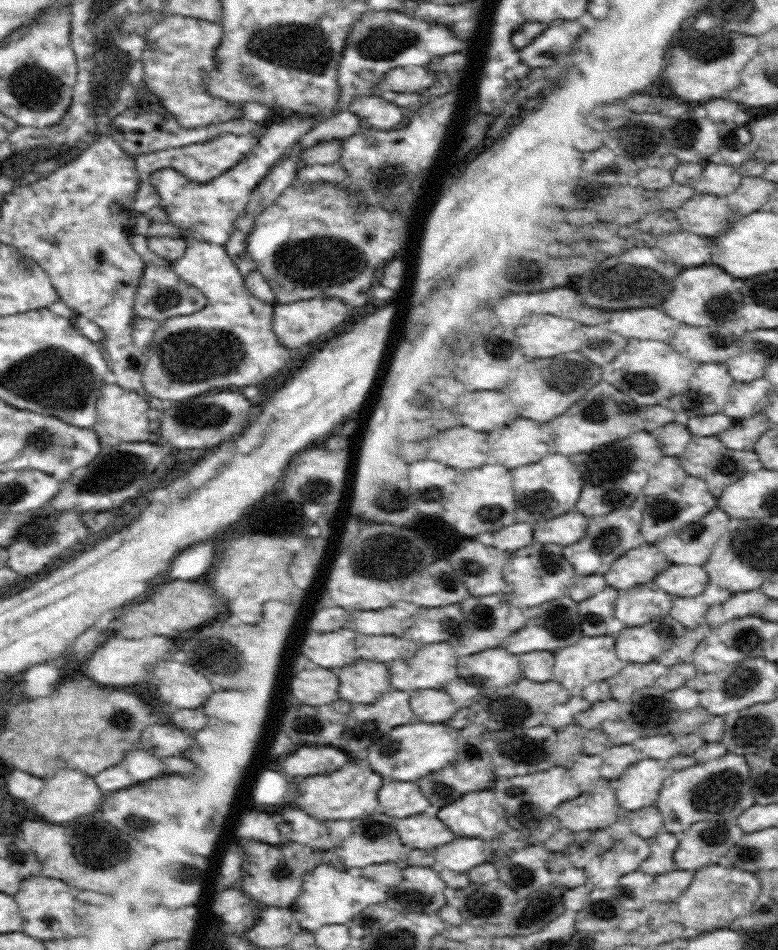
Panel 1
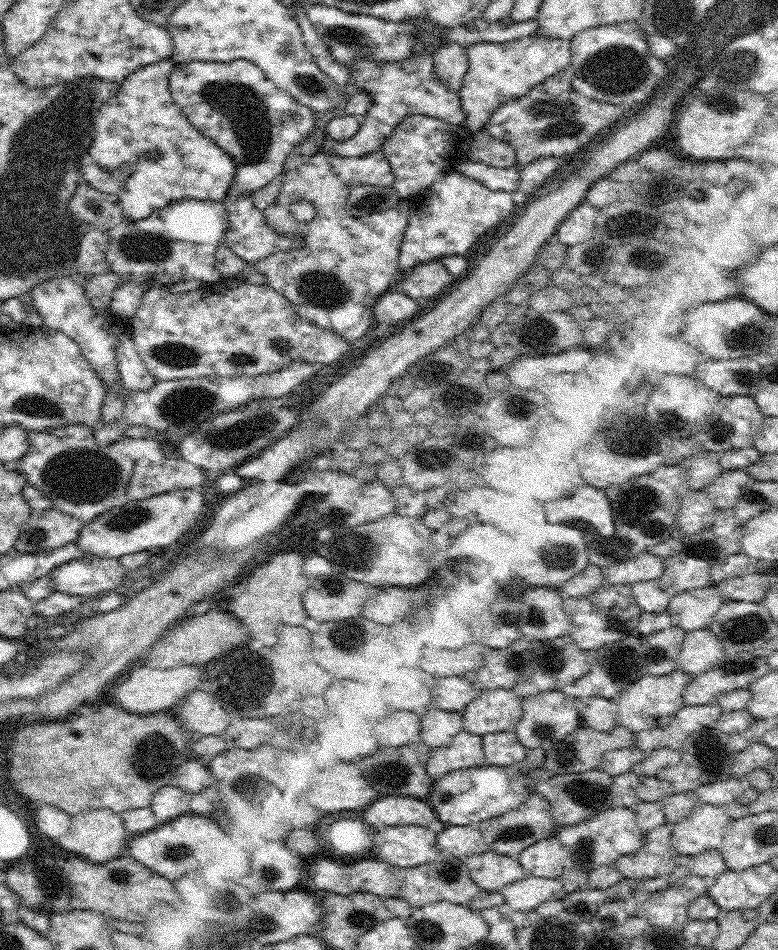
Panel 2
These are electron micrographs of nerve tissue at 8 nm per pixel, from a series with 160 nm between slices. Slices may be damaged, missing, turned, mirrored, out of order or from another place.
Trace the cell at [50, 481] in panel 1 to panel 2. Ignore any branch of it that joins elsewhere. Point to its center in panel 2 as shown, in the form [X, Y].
[47, 529]

